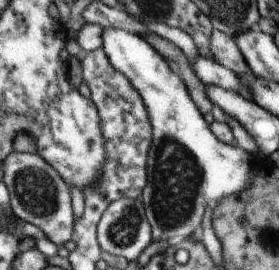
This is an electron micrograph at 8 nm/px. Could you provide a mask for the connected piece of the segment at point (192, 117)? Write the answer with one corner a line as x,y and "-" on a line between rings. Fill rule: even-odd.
104,28
102,40
103,49
110,64
118,72
122,72
142,96
152,124
152,144
147,158
148,184
142,191
146,220
152,226
152,242
189,239
194,234
194,230
200,226
208,205
214,207
222,198
238,194
242,190
246,191
248,186
252,186
251,164
255,157
236,145
220,142
214,136
210,125
206,123
203,114
198,111
194,101
188,95
188,90
177,70
145,38
119,28

